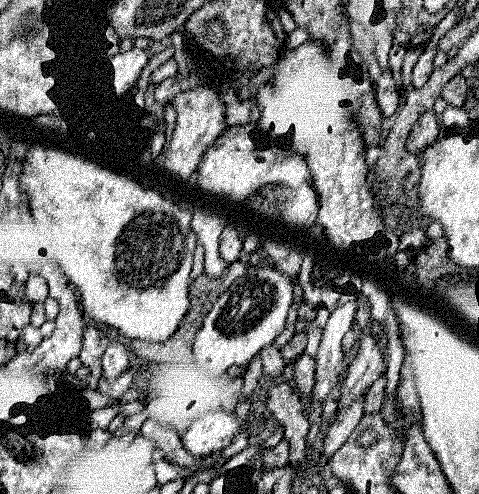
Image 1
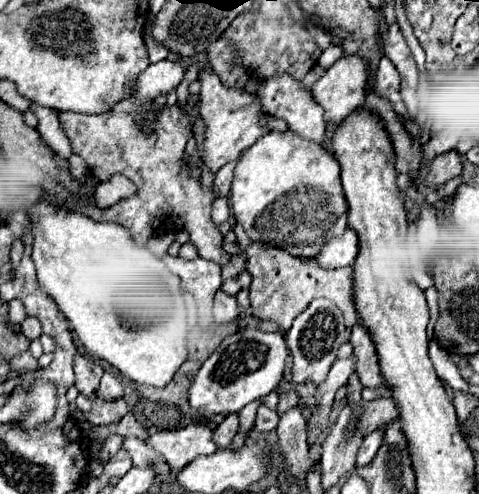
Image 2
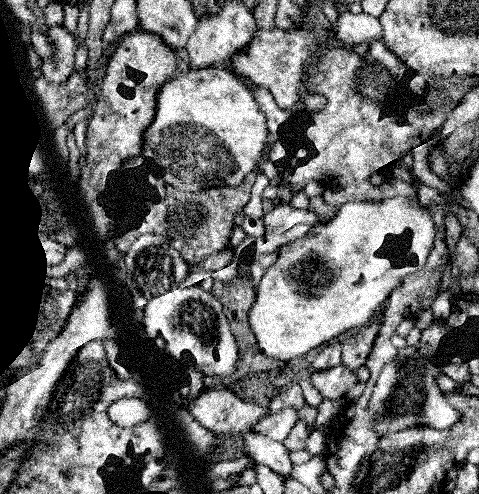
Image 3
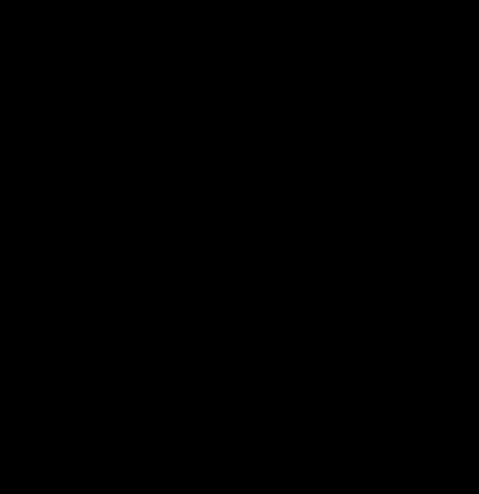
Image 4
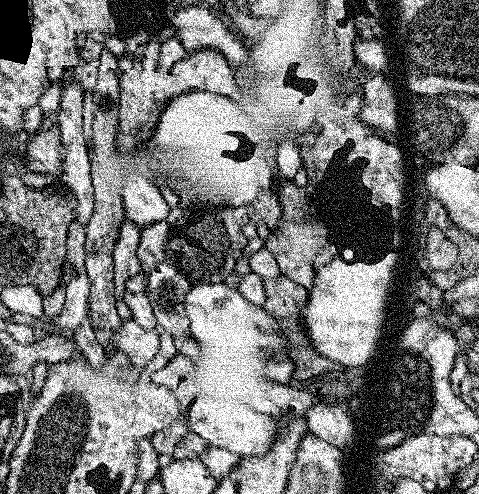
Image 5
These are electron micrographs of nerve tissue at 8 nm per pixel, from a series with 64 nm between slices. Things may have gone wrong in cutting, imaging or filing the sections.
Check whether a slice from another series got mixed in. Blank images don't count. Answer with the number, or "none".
none

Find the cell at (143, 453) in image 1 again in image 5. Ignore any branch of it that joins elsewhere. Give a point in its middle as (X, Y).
(331, 424)

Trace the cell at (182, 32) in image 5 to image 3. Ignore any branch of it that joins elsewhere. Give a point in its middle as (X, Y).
(163, 13)

